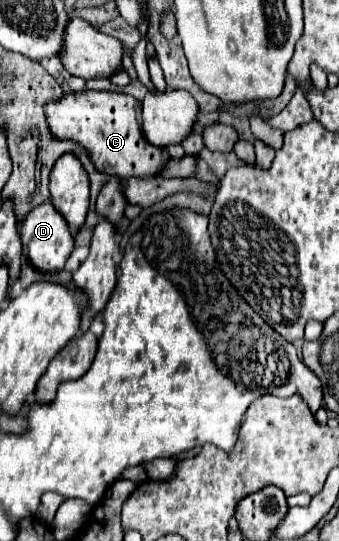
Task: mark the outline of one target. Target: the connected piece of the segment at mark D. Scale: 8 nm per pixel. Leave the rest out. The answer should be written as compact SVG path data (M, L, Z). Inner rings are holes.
M51 201L35 207L35 211L31 211L23 219L19 231L21 231L21 241L25 247L27 259L35 269L39 269L39 271L61 271L65 267L65 261L75 247L75 239L71 235L71 229L67 227L67 221L63 219L63 215L59 215L59 211L55 211Z

